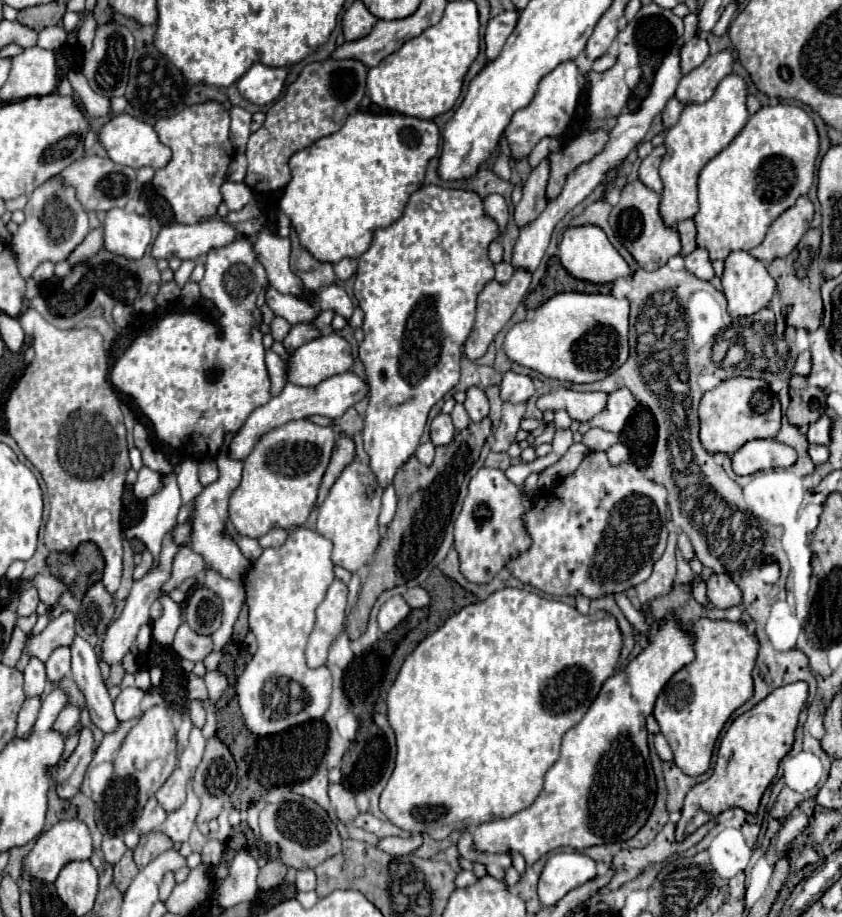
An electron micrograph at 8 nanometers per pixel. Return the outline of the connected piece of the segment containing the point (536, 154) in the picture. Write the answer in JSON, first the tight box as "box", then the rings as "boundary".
{"box":[530,137,560,169],"boundary":[[[546,137],[546,139],[542,139],[542,141],[532,149],[532,153],[530,153],[530,167],[534,169],[540,161],[546,159],[546,155],[548,155],[552,149],[558,149],[558,147],[560,147],[560,141],[558,141],[556,137]]]}

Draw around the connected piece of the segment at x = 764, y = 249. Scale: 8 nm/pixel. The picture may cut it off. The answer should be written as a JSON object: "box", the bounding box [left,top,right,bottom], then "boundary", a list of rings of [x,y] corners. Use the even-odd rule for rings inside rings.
{"box":[750,195,814,263],"boundary":[[[808,195],[800,197],[794,207],[786,209],[770,227],[766,233],[766,239],[750,251],[752,257],[770,263],[776,257],[786,257],[792,253],[792,249],[798,245],[802,235],[810,229],[814,215],[814,205],[808,199]]]}

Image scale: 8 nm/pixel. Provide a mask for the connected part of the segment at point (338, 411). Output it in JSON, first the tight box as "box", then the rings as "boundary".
{"box":[230,371,366,459],"boundary":[[[350,371],[342,373],[342,375],[334,375],[326,381],[322,381],[318,387],[300,387],[300,385],[286,383],[286,387],[282,389],[282,393],[278,397],[272,397],[266,405],[258,407],[248,417],[244,427],[234,435],[234,439],[230,443],[230,455],[234,459],[246,459],[264,433],[268,433],[274,427],[280,427],[292,419],[304,419],[308,415],[324,415],[324,417],[332,417],[332,419],[342,417],[346,413],[346,409],[352,407],[356,401],[364,399],[364,395],[366,395],[366,383]]]}

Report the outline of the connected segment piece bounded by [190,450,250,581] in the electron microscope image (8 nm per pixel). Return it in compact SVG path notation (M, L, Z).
M224 450L216 458L216 463L220 474L218 481L206 485L202 493L192 501L192 543L190 547L204 557L206 567L216 569L226 579L242 581L244 573L248 571L250 561L240 553L238 545L230 537L222 535L222 531L226 529L226 519L228 519L228 499L232 491L240 485L244 462L232 460L228 457L228 451Z

